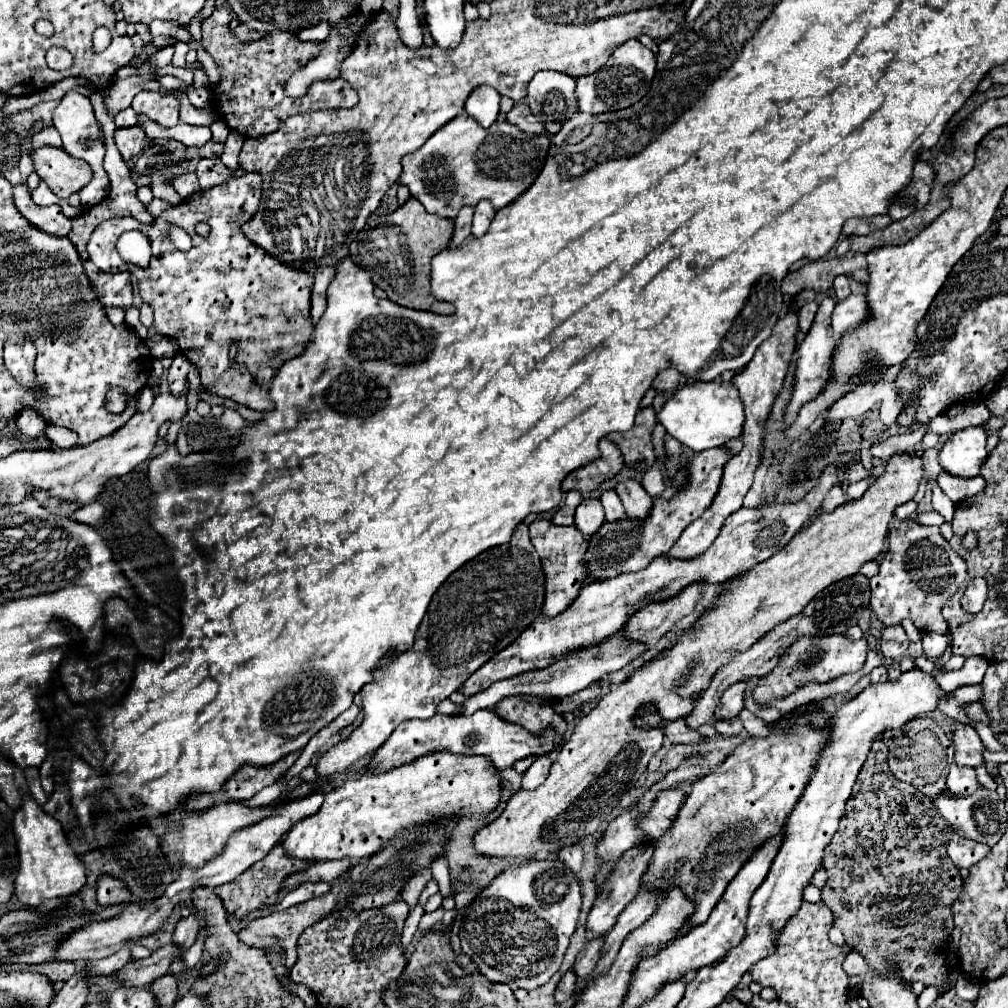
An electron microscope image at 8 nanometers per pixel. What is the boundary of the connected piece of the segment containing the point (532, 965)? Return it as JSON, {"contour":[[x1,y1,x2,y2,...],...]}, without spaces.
{"contour":[[530,861,524,865,514,865,504,869,484,891,480,891,470,907,466,907,466,915,462,917,460,941,462,951,468,953,484,977,494,983,512,983,522,981,520,987,538,989,558,971,562,965,564,953,568,949,570,937,576,929,578,913,582,905,580,885,574,873,560,861]]}

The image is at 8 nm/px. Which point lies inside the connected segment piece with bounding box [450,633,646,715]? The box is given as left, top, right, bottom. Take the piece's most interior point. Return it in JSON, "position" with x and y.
{"position":[564,677]}

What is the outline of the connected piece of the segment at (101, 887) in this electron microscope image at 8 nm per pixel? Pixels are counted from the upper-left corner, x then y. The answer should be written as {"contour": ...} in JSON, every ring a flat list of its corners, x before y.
{"contour":[[110,877,98,879,96,893,98,893,98,903,104,907,126,901,126,887,122,887,122,883,118,883,118,879,110,879]]}

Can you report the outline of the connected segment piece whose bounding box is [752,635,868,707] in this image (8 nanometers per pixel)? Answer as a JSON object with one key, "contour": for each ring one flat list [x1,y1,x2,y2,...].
{"contour":[[830,635,830,637,802,637,790,649,792,651,788,651,784,655,784,669,774,669,770,675,758,679,756,687,752,689,754,699,764,707,768,707,778,697,786,697,790,693,794,693,798,687,802,687,808,681,826,683,826,681,836,679,844,673,860,671,866,663,868,641,866,641,866,635,860,641,850,641,844,635,836,635,836,637,834,635]]}

